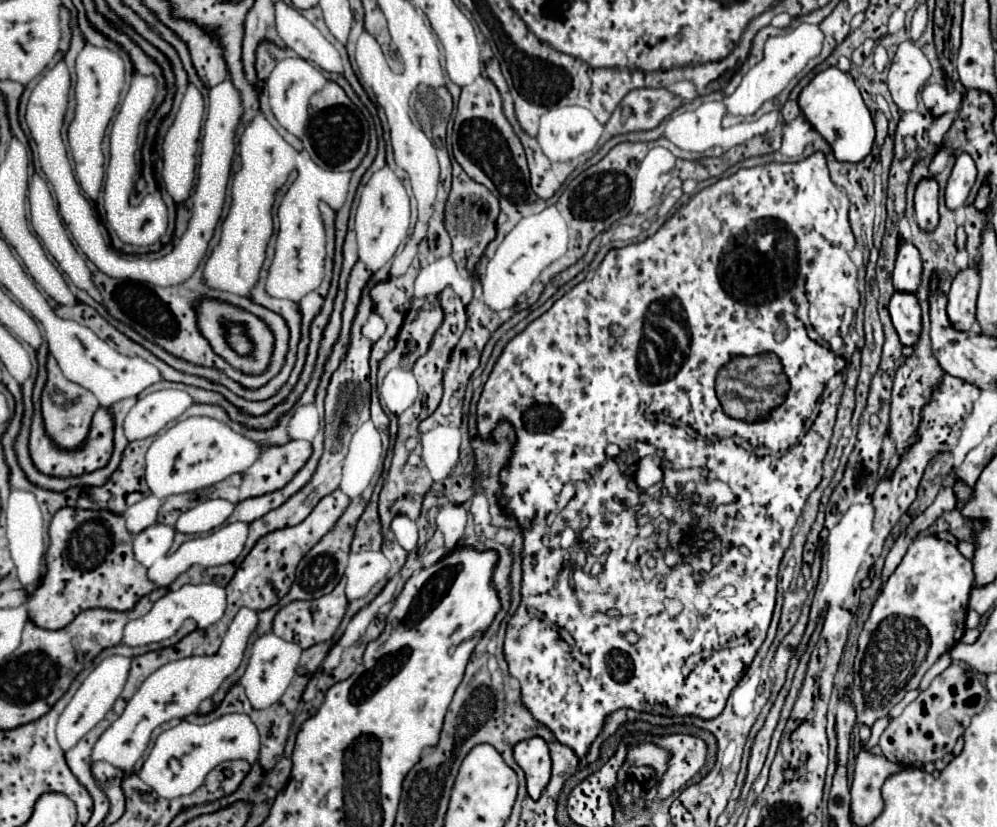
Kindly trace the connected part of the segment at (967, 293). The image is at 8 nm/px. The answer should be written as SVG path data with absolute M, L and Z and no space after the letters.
M978 260L976 266L968 266L960 270L950 286L948 298L948 320L956 330L970 330L976 322L976 296L980 286L980 270Z

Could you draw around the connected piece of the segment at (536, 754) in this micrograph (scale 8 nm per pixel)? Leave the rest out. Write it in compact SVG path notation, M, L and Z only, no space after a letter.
M538 736L522 740L514 746L514 758L526 774L528 794L532 796L532 800L538 800L550 780L550 770L552 770L548 744Z

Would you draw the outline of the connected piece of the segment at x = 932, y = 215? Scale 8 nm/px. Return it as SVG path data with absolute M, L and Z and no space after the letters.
M934 178L922 180L914 196L916 222L924 232L932 232L938 226L938 184Z

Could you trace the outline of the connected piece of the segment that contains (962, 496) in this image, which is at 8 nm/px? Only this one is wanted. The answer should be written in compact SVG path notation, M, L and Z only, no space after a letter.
M956 480L954 486L952 486L952 490L954 490L954 496L956 496L956 508L958 508L958 510L972 498L972 492L974 492L974 488L968 486L968 484L962 482L962 480Z

